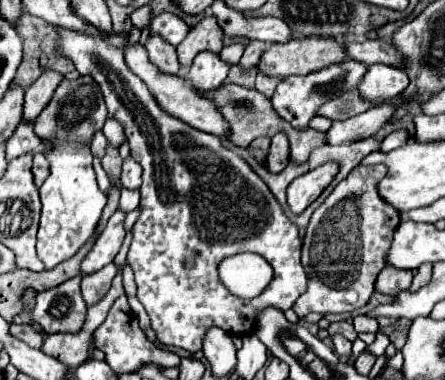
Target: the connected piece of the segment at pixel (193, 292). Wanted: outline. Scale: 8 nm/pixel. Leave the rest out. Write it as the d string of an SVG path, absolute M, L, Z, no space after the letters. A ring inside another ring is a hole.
M62 30L62 42L58 52L68 56L80 74L92 76L106 100L108 114L114 116L124 128L130 142L130 154L142 166L142 186L140 186L140 218L134 224L134 238L128 250L128 264L134 270L138 300L146 308L152 330L158 340L166 346L178 346L188 350L190 354L202 348L202 336L210 326L220 326L232 336L244 336L254 332L256 312L266 306L276 306L280 310L288 310L296 298L306 290L308 276L304 266L300 264L300 238L298 228L286 218L280 204L268 190L268 186L254 174L254 170L234 152L226 150L220 144L220 138L214 134L206 134L196 130L182 120L166 114L146 88L146 84L128 70L124 64L124 56L118 48L108 46L102 40L96 40L88 34ZM238 252L256 252L266 256L266 260L274 266L272 284L254 300L244 302L232 296L218 278L218 264L232 254ZM186 260L194 260L192 266L186 266Z

